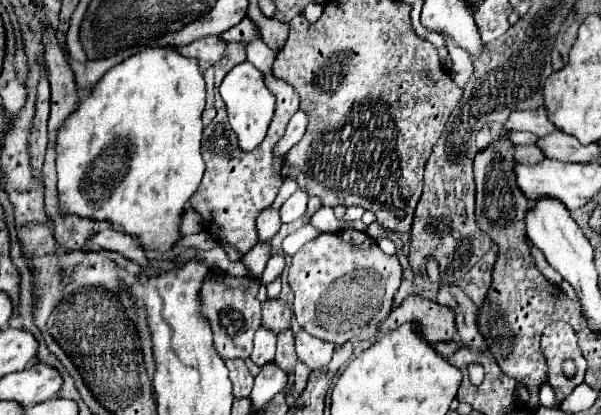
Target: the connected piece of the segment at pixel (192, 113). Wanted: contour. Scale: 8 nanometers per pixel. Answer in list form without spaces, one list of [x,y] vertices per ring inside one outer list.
[[[145,49],[111,67],[79,103],[57,131],[55,163],[59,215],[77,215],[107,221],[139,239],[145,251],[169,251],[181,239],[181,217],[185,203],[197,191],[205,163],[201,159],[201,113],[205,107],[205,81],[195,59],[179,55],[177,49]]]

